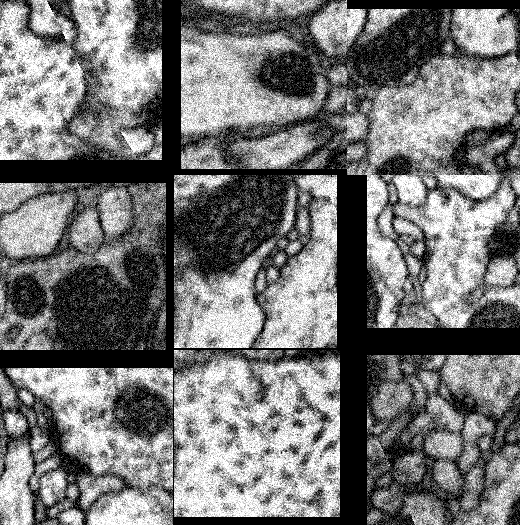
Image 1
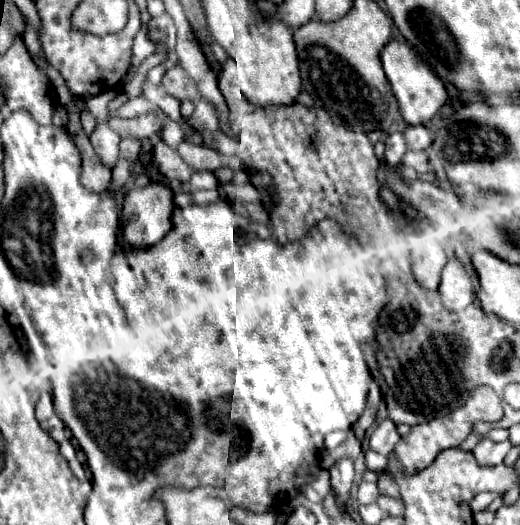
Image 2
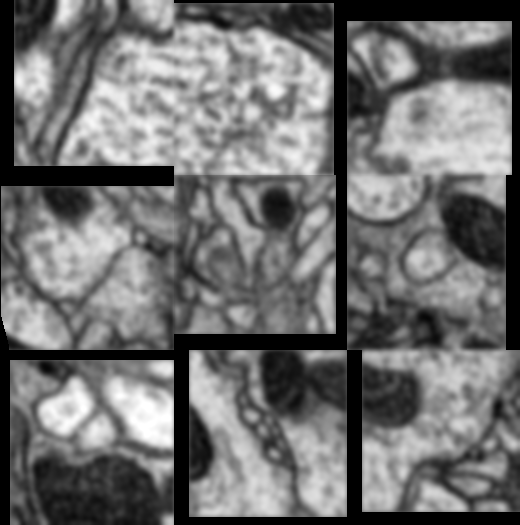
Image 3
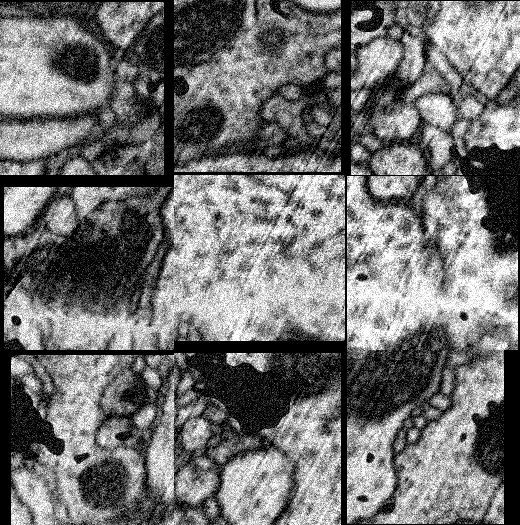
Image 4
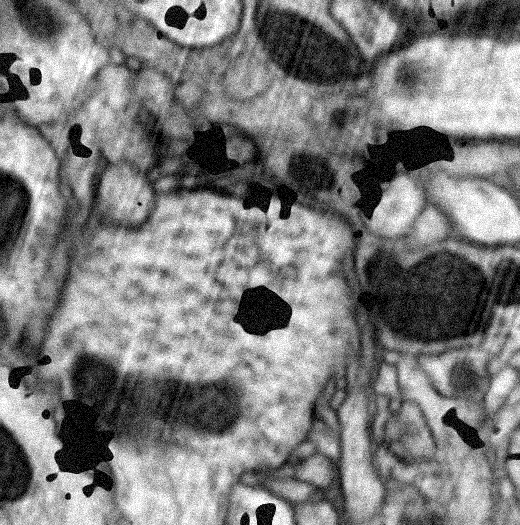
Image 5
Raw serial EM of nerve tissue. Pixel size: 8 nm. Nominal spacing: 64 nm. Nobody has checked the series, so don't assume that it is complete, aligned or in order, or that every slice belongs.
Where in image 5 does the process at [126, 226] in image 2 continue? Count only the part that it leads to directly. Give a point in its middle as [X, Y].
[125, 196]

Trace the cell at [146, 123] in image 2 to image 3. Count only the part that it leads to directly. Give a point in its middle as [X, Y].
[97, 337]

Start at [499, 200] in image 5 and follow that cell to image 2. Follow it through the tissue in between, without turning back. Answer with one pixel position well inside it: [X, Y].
[507, 292]

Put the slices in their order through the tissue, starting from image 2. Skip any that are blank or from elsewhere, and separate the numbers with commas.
2, 1, 4, 5, 3

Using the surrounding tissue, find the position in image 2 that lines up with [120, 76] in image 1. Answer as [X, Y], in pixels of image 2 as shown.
[62, 302]

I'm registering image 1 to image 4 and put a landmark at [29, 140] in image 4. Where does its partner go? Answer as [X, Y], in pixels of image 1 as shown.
[254, 157]

